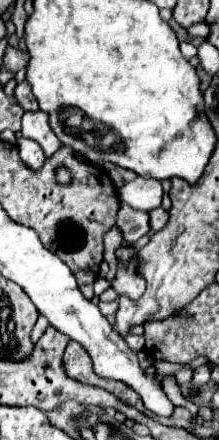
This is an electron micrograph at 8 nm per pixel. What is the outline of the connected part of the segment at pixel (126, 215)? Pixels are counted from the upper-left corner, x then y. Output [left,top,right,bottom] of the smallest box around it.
[115,201,149,244]

